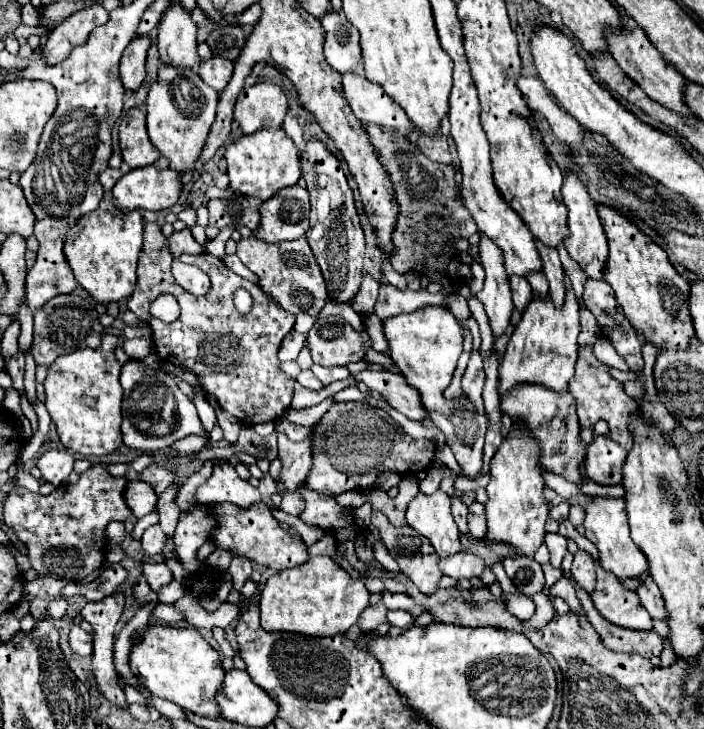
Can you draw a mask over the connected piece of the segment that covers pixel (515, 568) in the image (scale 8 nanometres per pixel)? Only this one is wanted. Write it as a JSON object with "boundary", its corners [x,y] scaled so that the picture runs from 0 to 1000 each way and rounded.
{"boundary":[[[719,764],[713,775],[739,813],[756,819],[759,813],[767,813],[773,808],[770,775],[756,764]]]}

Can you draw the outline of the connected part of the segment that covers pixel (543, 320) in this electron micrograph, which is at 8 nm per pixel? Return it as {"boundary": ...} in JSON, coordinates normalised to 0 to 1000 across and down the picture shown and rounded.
{"boundary":[[[804,380],[804,413],[798,424],[790,424],[781,407],[756,407],[753,418],[747,421],[741,432],[741,440],[733,446],[730,460],[724,462],[722,479],[707,503],[707,542],[710,545],[727,536],[727,531],[739,525],[770,528],[790,539],[801,539],[807,534],[807,525],[815,514],[818,490],[821,490],[821,481],[818,481],[821,479],[818,465],[824,457],[821,424],[824,418],[815,407],[807,380]]]}

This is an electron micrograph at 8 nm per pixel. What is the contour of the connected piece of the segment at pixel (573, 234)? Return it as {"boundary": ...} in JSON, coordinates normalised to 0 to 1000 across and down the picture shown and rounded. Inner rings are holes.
{"boundary":[[[804,237],[798,267],[801,267],[801,281],[807,284],[807,311],[810,311],[810,322],[807,322],[807,331],[801,331],[801,336],[810,353],[827,366],[835,383],[855,383],[858,364],[864,358],[864,333],[861,333],[861,320],[852,306],[847,281],[838,273],[827,248],[815,237]]]}

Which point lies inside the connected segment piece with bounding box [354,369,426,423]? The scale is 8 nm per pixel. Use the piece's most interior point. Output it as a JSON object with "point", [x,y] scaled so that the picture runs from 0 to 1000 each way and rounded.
{"point":[558,532]}

